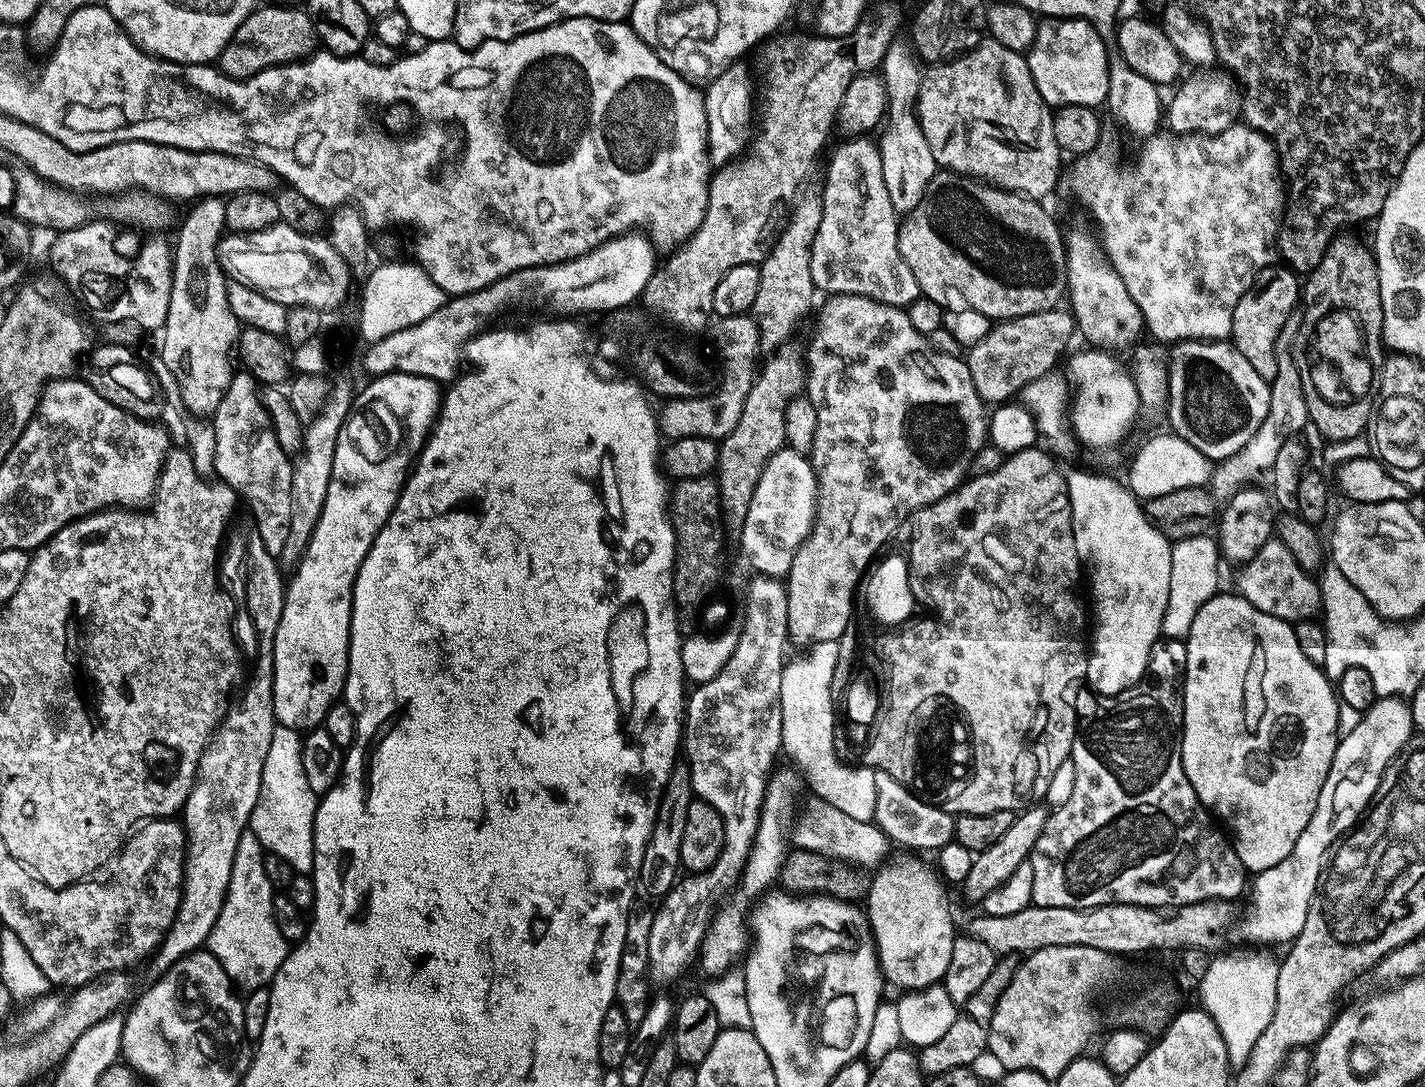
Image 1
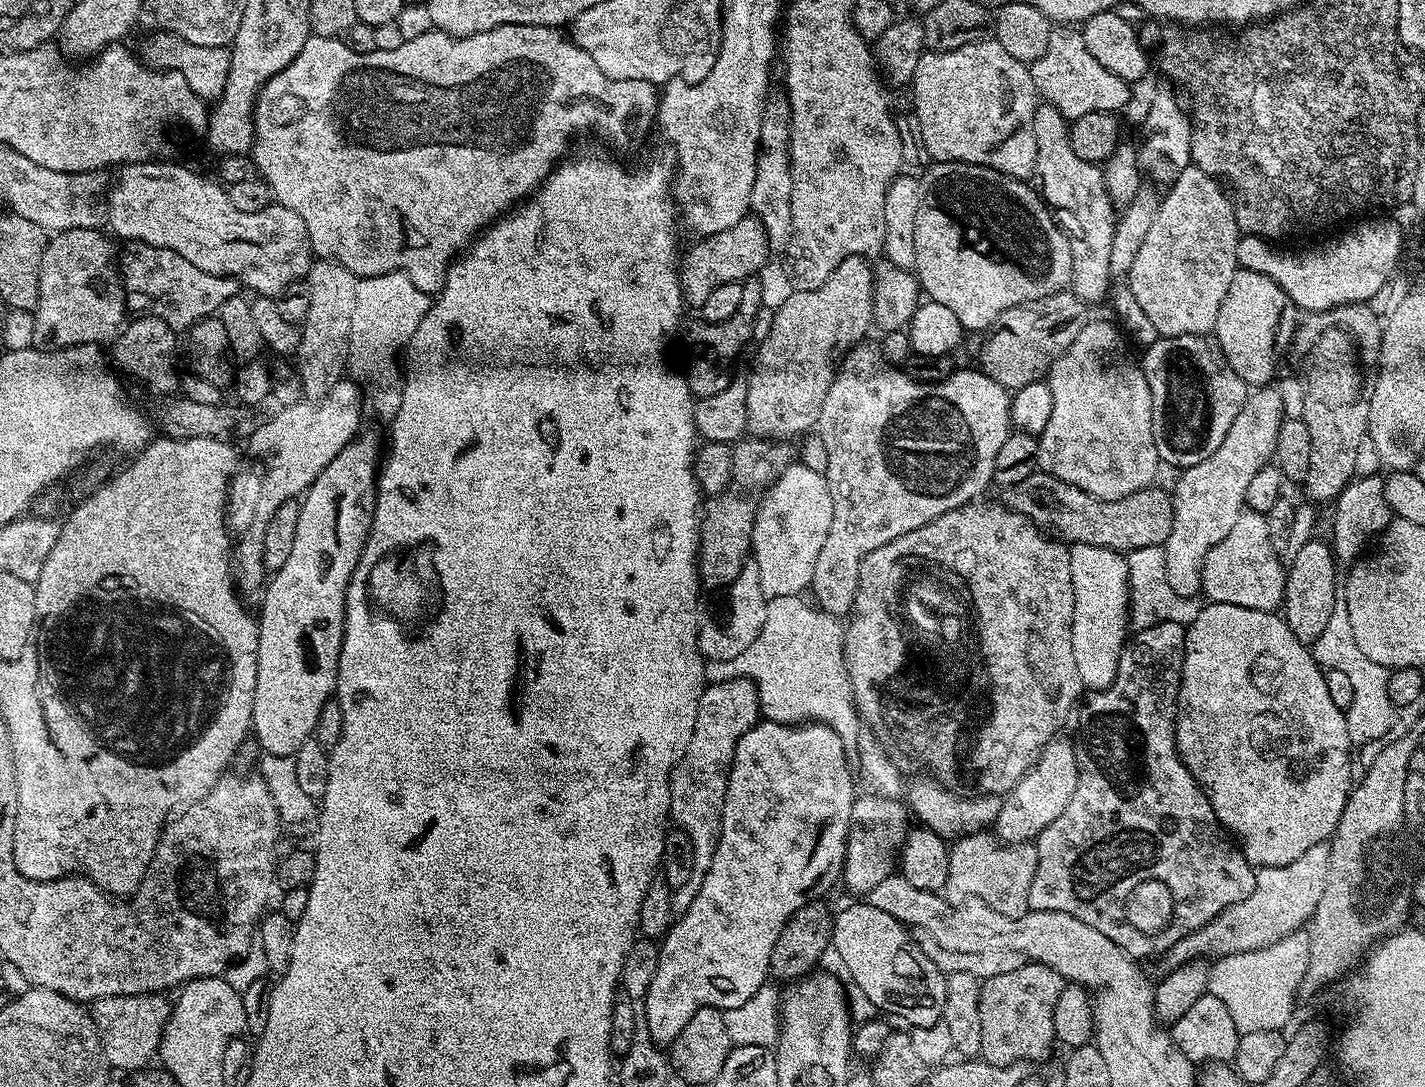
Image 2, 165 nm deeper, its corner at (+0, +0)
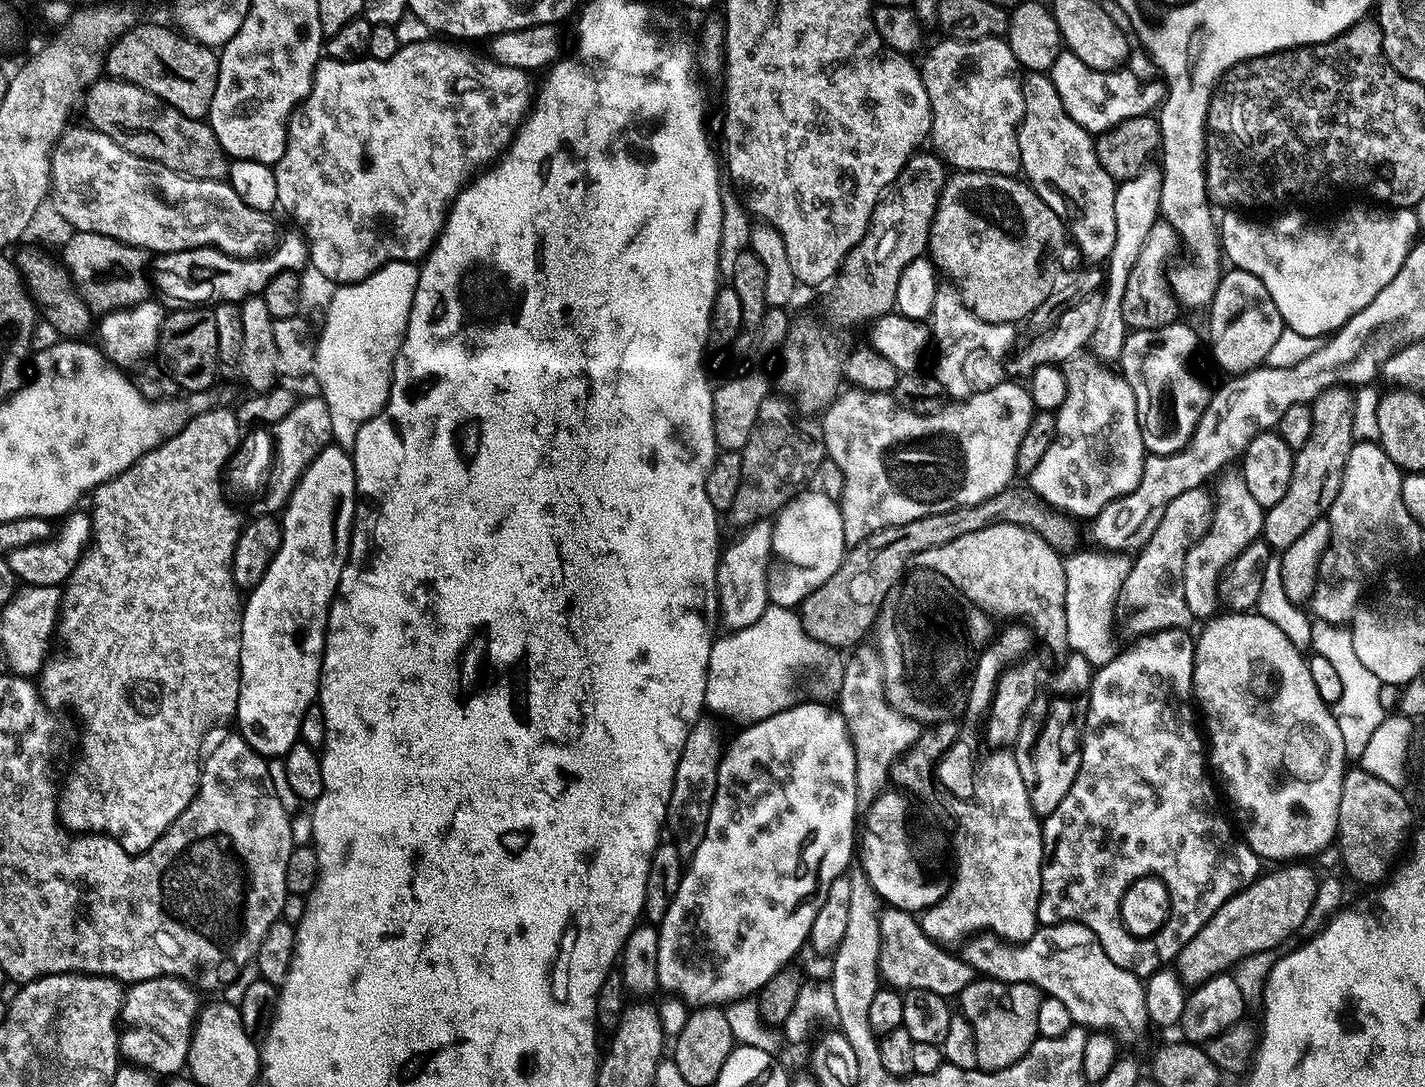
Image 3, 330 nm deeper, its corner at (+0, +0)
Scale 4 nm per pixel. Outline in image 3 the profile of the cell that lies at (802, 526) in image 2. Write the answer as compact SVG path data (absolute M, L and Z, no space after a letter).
M806 490L777 513L768 570L769 603L795 609L833 576L848 549L839 503L819 490Z

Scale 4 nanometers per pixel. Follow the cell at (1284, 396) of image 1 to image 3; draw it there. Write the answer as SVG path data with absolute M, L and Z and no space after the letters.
M1199 488L1186 490L1186 494L1178 494L1174 502L1170 502L1160 513L1160 521L1150 534L1150 542L1146 542L1139 552L1135 553L1133 562L1125 571L1123 580L1119 586L1119 591L1115 593L1114 616L1126 631L1132 635L1132 638L1143 638L1152 633L1162 632L1167 628L1188 628L1193 623L1194 617L1186 606L1184 597L1184 562L1190 546L1196 543L1208 524L1211 523L1211 497L1203 496L1205 493Z

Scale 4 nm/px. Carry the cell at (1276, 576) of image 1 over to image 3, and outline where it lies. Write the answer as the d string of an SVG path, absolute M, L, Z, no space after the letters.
M1230 471L1219 473L1215 481L1217 484L1211 523L1205 529L1204 535L1190 546L1184 562L1184 597L1194 618L1208 618L1217 611L1216 583L1220 580L1220 572L1234 558L1238 558L1238 554L1242 554L1242 550L1246 550L1250 542L1261 539L1264 531L1265 509L1258 502L1254 502L1243 475L1239 471Z

